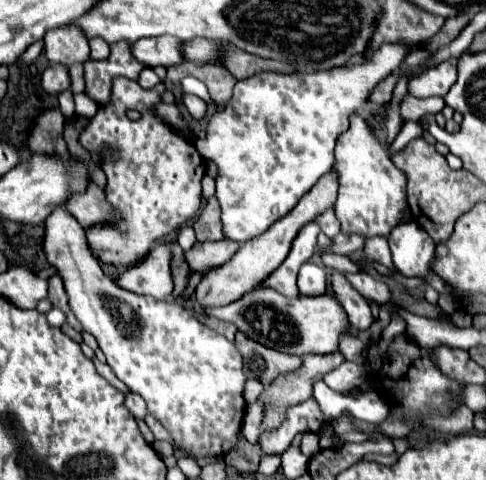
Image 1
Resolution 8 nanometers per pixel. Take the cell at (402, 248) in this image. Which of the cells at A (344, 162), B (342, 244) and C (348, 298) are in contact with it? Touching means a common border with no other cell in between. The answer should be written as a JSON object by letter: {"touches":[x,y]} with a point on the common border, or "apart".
{"A":{"touches":[395,226]},"B":"apart","C":"apart"}

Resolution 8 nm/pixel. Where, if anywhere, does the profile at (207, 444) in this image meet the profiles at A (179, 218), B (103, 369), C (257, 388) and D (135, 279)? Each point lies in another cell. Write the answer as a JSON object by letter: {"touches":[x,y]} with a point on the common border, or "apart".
{"A":{"touches":[92,251]},"B":{"touches":[117,376]},"C":{"touches":[243,392]},"D":{"touches":[138,293]}}

